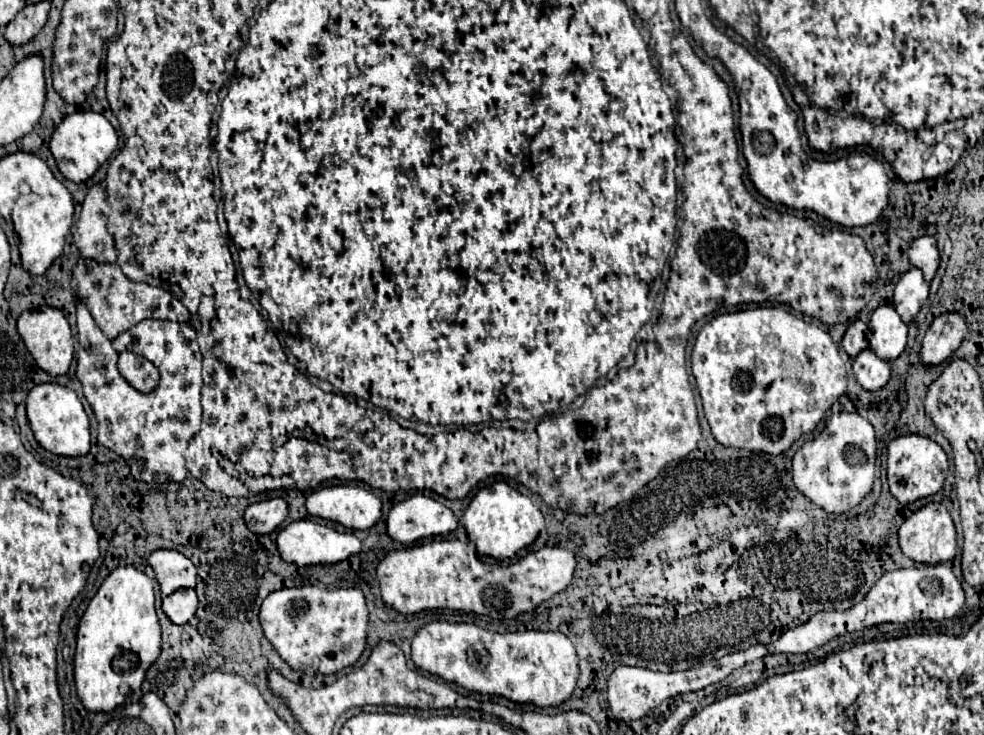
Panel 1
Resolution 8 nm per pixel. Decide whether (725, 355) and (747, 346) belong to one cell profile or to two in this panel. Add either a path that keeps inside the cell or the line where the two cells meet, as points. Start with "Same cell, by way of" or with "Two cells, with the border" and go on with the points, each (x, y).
Same cell, by way of (739, 359)

